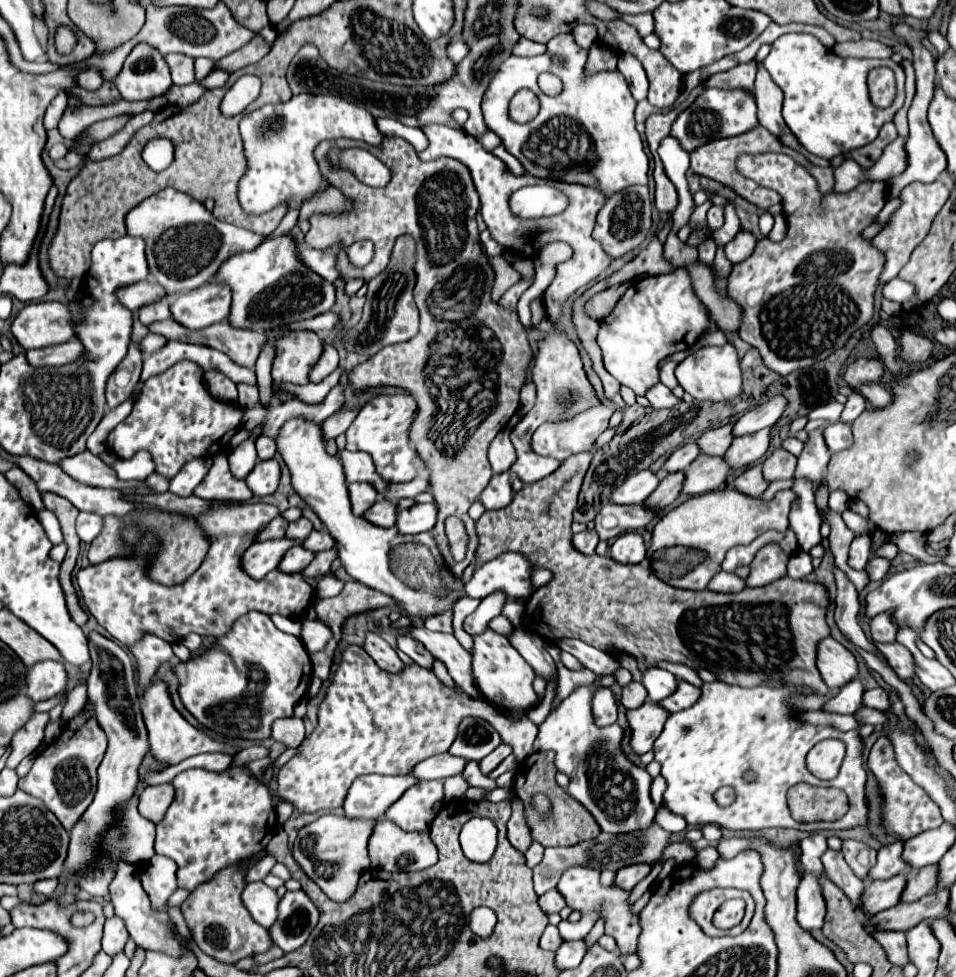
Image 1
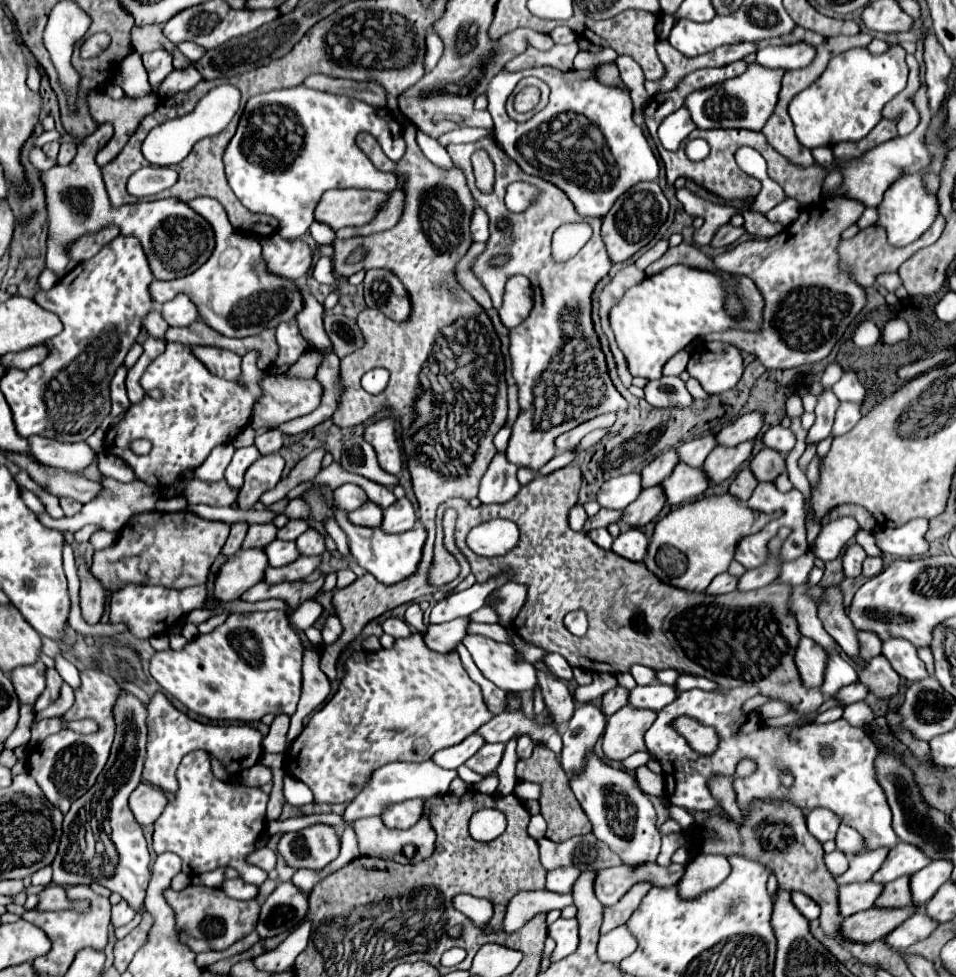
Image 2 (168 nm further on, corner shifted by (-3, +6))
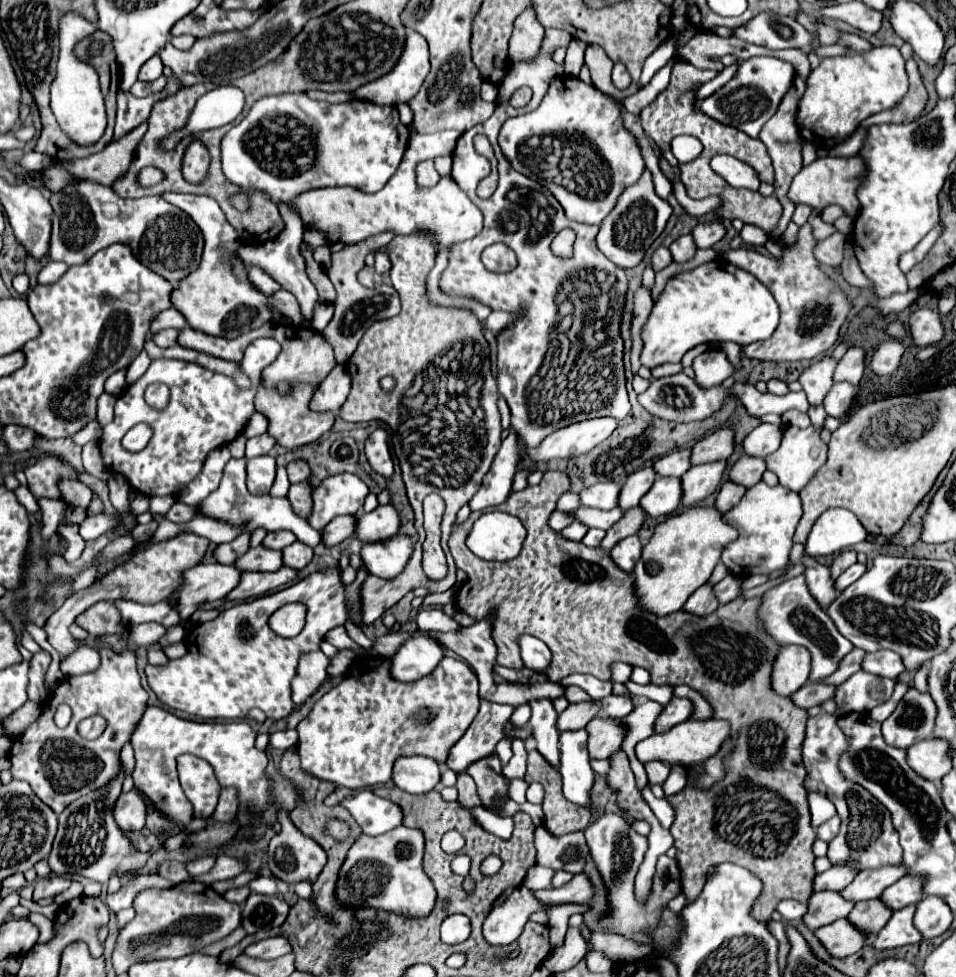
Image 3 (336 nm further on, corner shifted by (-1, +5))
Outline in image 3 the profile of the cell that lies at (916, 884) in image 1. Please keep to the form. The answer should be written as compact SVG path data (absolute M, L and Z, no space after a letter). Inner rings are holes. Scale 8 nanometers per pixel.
M877 898L855 904L851 914L847 916L847 920L865 936L875 936L887 924L889 918L891 918L891 910L883 906L883 902Z

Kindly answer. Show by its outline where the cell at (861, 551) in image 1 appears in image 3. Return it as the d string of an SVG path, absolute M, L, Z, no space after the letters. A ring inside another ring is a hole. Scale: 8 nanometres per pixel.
M845 550L839 556L835 556L835 560L831 564L831 578L837 578L843 570L847 570L855 562L857 562L857 552L855 550Z

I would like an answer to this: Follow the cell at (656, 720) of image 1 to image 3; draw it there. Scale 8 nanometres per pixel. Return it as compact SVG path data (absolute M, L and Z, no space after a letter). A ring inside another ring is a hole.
M593 718L587 726L589 758L607 758L621 748L625 728L613 718Z

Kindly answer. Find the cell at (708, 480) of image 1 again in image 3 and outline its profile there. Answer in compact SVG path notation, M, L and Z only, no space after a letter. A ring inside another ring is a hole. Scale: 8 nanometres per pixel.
M657 478L651 490L641 498L639 506L651 518L669 516L679 508L681 482L679 478Z

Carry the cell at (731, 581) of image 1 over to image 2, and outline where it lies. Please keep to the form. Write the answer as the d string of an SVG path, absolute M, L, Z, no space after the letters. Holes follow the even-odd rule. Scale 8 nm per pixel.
M721 573L721 575L717 575L713 581L711 581L711 585L705 589L705 593L709 593L709 595L723 595L723 593L731 593L731 591L735 591L737 589L737 577L733 577L731 573Z

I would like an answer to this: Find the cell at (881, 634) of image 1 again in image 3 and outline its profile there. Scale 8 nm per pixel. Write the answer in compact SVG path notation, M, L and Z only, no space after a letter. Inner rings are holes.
M853 648L853 650L839 662L835 674L823 678L823 684L831 684L831 686L839 686L839 684L843 684L851 674L855 674L855 672L859 670L863 656L865 656L865 652L863 652L861 648Z

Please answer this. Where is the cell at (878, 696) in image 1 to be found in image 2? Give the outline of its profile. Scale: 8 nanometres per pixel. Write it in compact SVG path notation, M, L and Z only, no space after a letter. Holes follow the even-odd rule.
M853 683L849 687L843 687L835 699L841 701L841 703L845 703L845 705L851 705L851 703L857 703L857 701L865 701L867 695L869 695L869 691L865 689L865 685Z

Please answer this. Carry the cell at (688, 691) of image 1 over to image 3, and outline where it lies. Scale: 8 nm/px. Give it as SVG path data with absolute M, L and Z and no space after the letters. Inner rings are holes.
M613 694L607 696L607 698L601 698L599 704L601 704L601 712L605 716L611 716L611 718L623 718L623 716L627 716L635 708L631 698L613 696Z

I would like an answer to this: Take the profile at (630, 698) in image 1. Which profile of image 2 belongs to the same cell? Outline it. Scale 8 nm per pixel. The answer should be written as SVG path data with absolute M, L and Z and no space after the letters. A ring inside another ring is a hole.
M617 685L617 687L611 689L611 691L607 691L607 693L603 695L601 711L603 711L605 715L613 715L615 711L619 711L621 707L627 705L627 701L629 701L629 693L631 693L631 689L621 687L621 685Z

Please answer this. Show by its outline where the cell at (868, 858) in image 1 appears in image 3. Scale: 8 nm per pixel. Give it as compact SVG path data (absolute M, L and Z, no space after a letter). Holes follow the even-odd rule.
M839 816L823 822L823 826L817 826L817 838L829 842L839 832Z

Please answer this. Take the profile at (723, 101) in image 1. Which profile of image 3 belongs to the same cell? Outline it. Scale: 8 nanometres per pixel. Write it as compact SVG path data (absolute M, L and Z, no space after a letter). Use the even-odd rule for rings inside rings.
M769 56L749 58L749 60L741 62L737 74L721 90L717 90L709 98L701 100L699 108L707 116L711 116L727 126L733 126L733 128L749 134L751 138L757 138L763 124L777 112L777 106L783 100L783 94L787 94L787 90L791 88L793 78L795 78L795 70L789 62L769 58Z

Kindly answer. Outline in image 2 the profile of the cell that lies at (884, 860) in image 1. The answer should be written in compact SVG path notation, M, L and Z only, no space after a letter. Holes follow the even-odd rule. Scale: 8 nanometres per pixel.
M873 849L863 855L851 857L847 873L839 875L837 883L847 885L847 883L857 883L857 881L869 881L873 877L873 873L877 873L877 869L881 869L887 855L889 855L889 849Z

